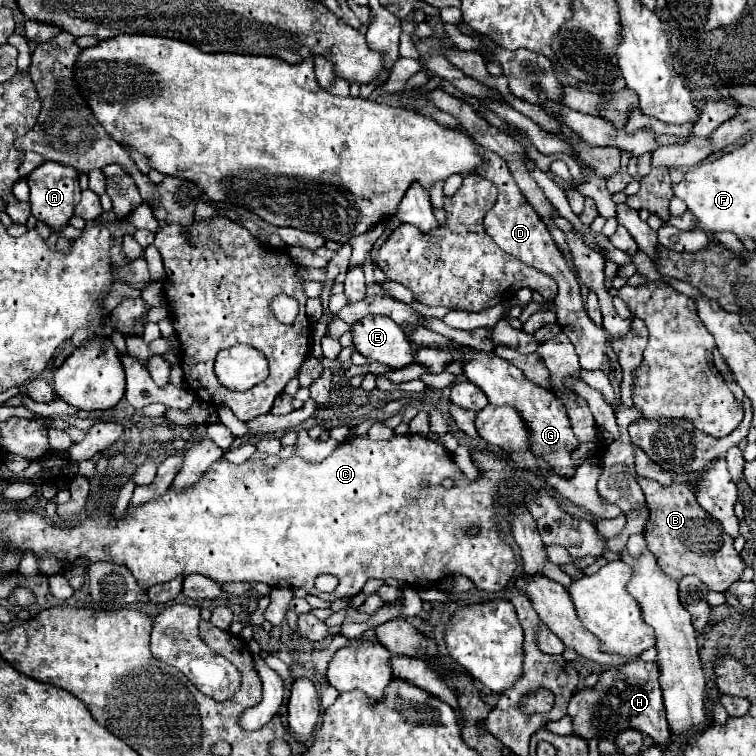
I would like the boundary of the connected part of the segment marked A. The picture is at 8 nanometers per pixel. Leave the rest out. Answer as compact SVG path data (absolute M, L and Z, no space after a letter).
M44 162L38 170L34 170L28 176L28 184L30 184L32 216L36 216L36 220L48 224L52 232L60 232L64 226L68 226L70 218L74 216L74 208L80 200L78 172L74 172L74 168L62 168L62 164Z

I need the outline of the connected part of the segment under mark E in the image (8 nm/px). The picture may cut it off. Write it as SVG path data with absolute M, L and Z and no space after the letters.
M366 316L366 318L358 320L352 326L352 342L354 342L354 348L362 356L366 356L368 360L382 362L390 368L404 368L404 366L412 364L412 360L414 360L414 354L412 354L412 348L410 348L410 342L408 342L404 330L388 316Z

